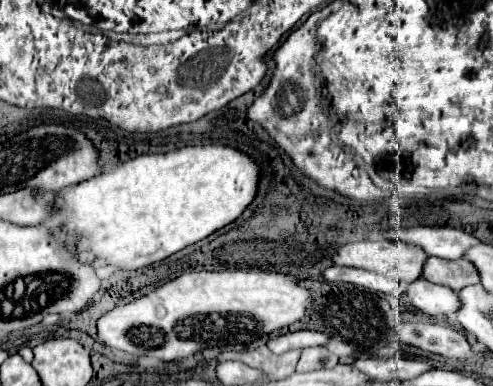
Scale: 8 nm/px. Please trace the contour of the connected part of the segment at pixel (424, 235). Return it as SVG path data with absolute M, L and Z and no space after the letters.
M409 228L409 230L385 230L381 238L389 240L403 240L407 244L415 244L423 248L429 256L439 256L447 260L457 260L465 256L469 246L477 246L477 238L465 234L463 230L455 228Z

